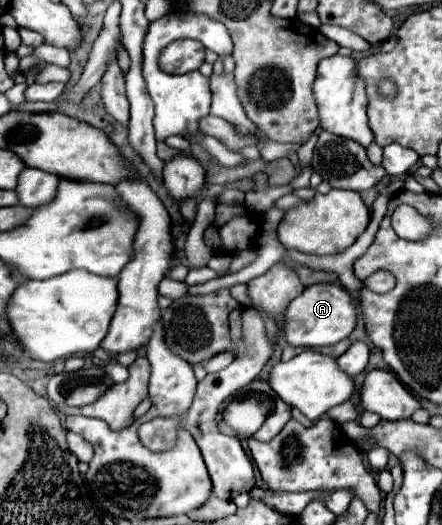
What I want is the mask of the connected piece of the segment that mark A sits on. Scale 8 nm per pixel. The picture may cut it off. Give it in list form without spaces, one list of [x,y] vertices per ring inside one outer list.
[[[318,283],[306,287],[296,299],[290,301],[280,321],[280,329],[284,333],[286,343],[292,347],[336,345],[352,333],[356,325],[356,313],[356,301],[344,287],[336,283]]]

